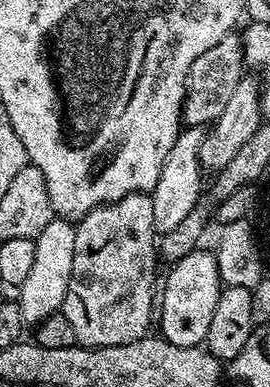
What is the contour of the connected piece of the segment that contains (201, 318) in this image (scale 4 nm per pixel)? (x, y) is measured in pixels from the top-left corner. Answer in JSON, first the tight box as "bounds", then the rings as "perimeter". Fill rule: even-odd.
{"bounds":[157,250,221,347],"perimeter":[[[196,250],[185,254],[185,258],[174,261],[170,265],[171,273],[167,281],[161,284],[161,303],[157,308],[157,328],[161,336],[169,343],[179,347],[202,345],[209,334],[209,321],[213,318],[213,310],[217,306],[217,298],[221,291],[216,253],[209,250]]]}

